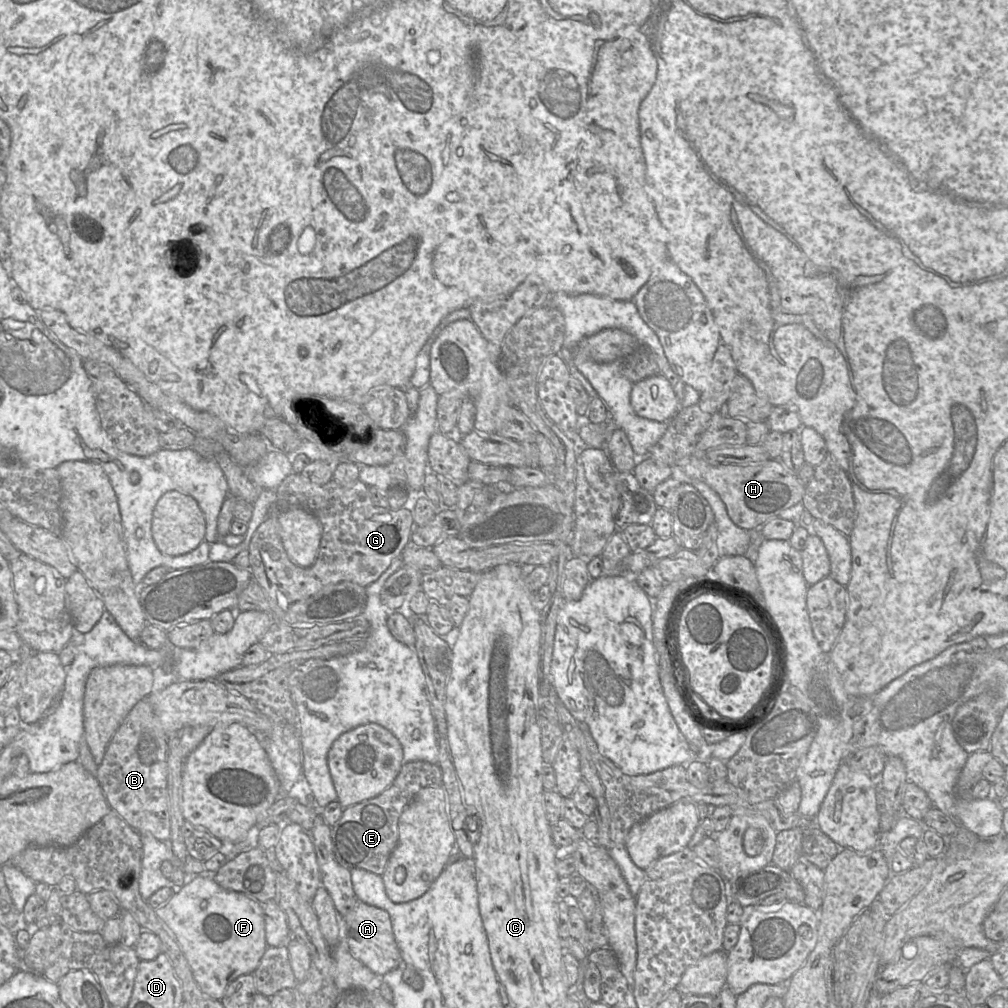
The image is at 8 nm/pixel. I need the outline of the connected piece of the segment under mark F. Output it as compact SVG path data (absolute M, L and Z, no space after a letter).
M185 873L184 885L181 888L177 888L172 897L165 904L159 906L154 910L157 917L164 922L166 927L173 933L176 940L178 941L181 950L186 960L188 961L194 980L196 981L200 990L204 994L215 1000L222 999L225 989L230 982L232 982L241 975L253 974L258 967L266 948L268 947L265 939L265 920L262 904L260 904L254 899L247 897L242 893L226 890L220 887L214 880L213 876Z

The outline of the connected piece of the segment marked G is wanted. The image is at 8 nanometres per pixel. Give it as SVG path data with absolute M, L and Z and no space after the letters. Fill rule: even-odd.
M291 473L277 487L276 501L249 543L251 577L268 595L274 615L283 615L290 604L316 594L329 584L350 581L366 587L375 582L393 559L402 554L413 529L410 510L376 507L371 501L368 486L360 479L349 483L332 479L325 484L316 484L301 474ZM293 508L308 510L322 526L316 560L307 568L300 567L288 557L280 537L278 519Z

